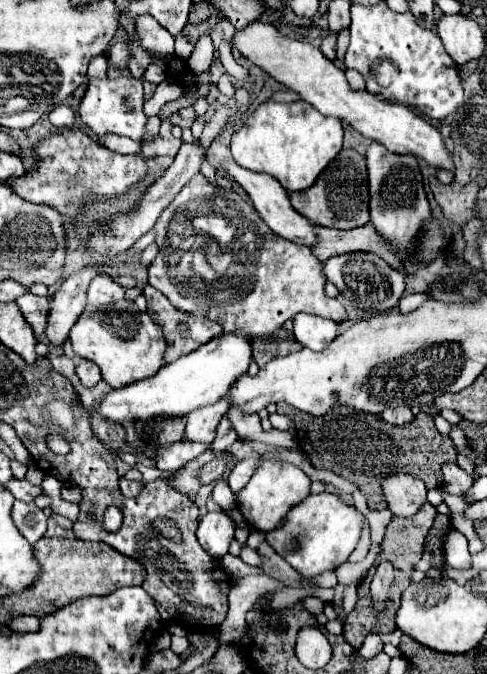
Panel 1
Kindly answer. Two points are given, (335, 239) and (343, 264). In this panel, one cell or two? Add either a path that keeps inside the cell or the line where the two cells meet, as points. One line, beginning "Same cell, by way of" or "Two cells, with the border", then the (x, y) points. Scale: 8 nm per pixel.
Two cells, with the border (323, 262), (344, 253), (370, 252), (384, 259), (390, 267), (402, 271)

